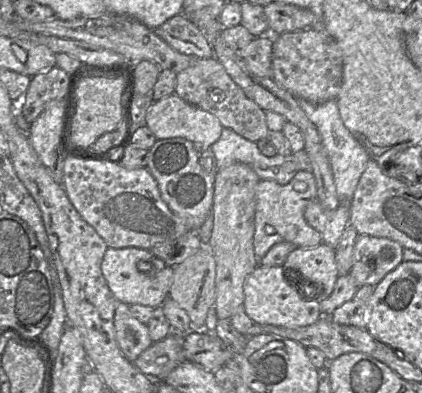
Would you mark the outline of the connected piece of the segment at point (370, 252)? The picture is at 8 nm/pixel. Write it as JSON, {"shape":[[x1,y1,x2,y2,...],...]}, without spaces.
{"shape":[[359,235,354,251,353,272,356,270,360,281,368,284,378,284,388,273,403,262,404,247,398,242,384,237]]}

